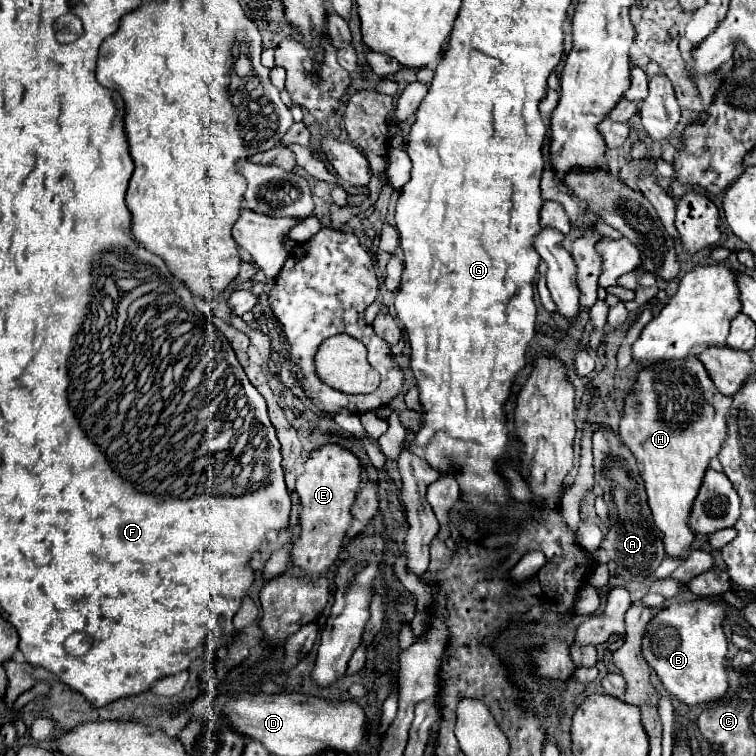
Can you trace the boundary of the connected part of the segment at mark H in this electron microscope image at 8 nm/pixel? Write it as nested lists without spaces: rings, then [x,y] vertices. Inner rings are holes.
[[[698,357],[660,361],[654,369],[638,373],[634,397],[624,393],[620,437],[636,457],[644,479],[648,505],[656,527],[664,533],[664,549],[670,557],[686,557],[694,533],[688,525],[692,503],[702,485],[708,461],[718,455],[726,439],[726,419],[732,397],[722,395]]]

